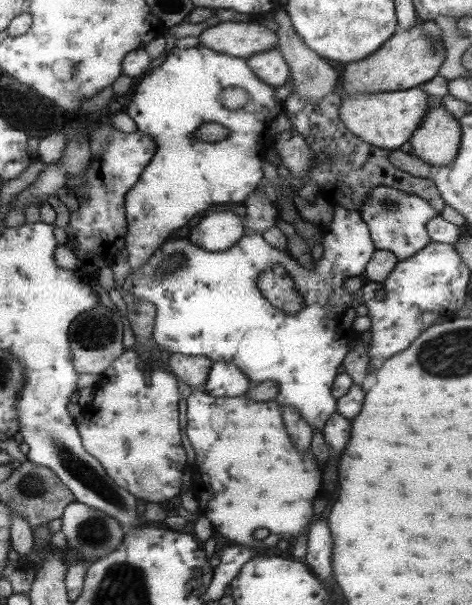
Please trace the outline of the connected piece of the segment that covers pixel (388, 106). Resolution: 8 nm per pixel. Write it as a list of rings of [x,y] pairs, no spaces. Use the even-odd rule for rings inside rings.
[[[419,87],[394,92],[344,95],[341,120],[345,121],[346,128],[353,132],[354,136],[360,136],[367,144],[390,152],[409,143],[418,127],[422,126],[430,110],[428,97],[429,95]]]

